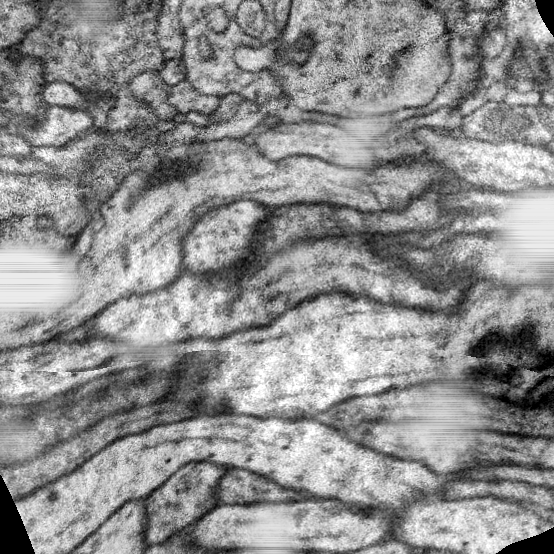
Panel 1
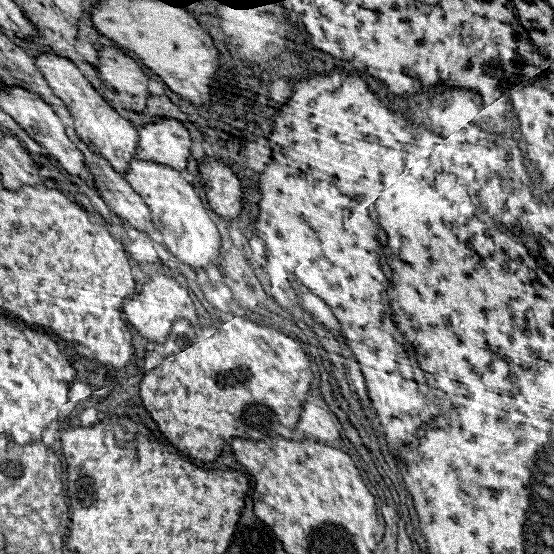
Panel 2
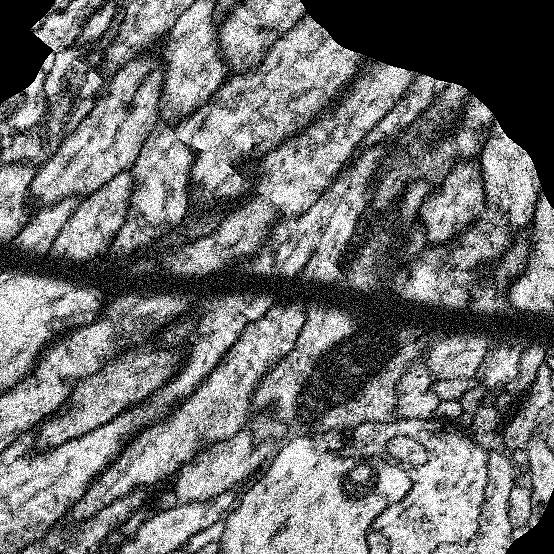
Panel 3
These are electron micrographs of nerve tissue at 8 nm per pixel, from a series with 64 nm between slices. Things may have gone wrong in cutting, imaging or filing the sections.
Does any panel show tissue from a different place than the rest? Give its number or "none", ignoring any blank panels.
2

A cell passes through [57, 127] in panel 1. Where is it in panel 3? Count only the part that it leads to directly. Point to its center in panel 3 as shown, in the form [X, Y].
[501, 368]

